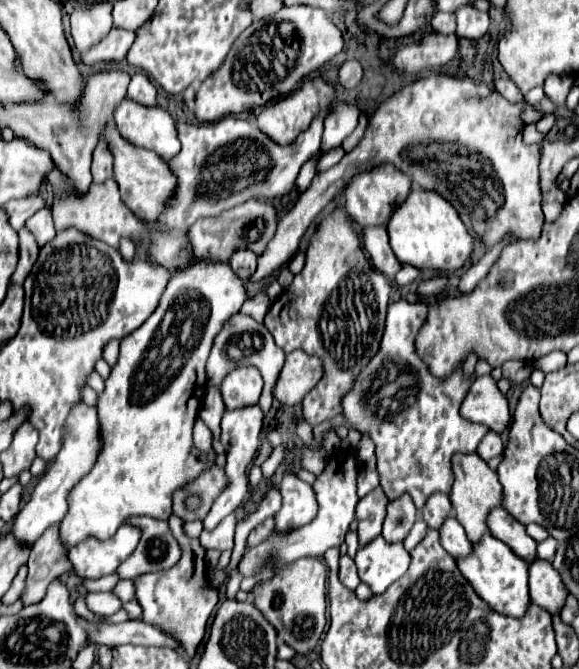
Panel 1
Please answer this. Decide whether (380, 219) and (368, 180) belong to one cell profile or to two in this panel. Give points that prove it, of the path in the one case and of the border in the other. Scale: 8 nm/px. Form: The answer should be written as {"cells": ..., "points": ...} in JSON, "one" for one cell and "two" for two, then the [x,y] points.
{"cells":"one","points":[[378,220],[373,211],[361,189]]}

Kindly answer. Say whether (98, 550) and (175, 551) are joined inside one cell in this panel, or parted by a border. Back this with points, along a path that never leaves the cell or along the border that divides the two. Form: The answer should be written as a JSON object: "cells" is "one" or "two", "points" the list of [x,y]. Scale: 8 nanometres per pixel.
{"cells":"two","points":[[117,572],[119,565],[134,555],[142,535],[140,527],[126,524]]}

